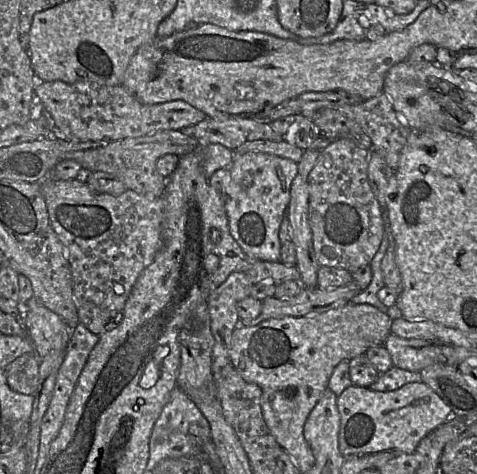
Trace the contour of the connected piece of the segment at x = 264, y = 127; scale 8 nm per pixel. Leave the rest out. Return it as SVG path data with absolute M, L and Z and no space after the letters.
M206 118L197 124L181 129L181 131L195 137L201 147L206 147L209 144L222 144L233 151L246 142L285 139L271 127L270 122L255 118L226 120Z

